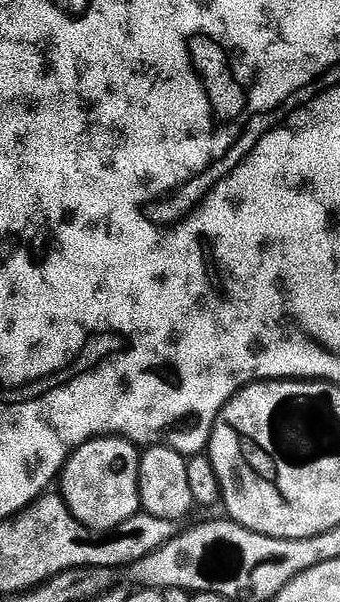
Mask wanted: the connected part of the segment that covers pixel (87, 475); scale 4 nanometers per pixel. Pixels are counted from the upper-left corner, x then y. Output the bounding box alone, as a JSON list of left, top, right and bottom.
[57,435,140,535]

